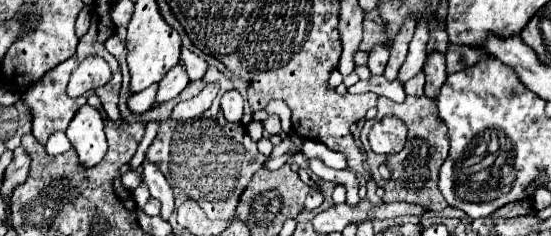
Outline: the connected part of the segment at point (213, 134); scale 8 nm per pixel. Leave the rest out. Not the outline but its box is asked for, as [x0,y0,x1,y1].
[104,34,266,218]

